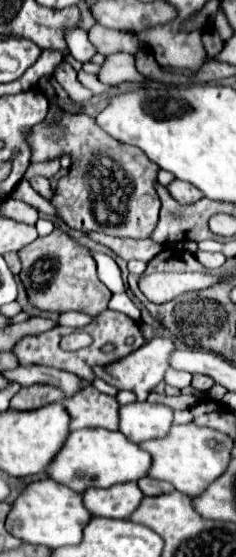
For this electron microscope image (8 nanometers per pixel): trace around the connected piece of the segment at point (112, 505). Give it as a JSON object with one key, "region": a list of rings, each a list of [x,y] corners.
{"region":[[[136,482],[116,484],[112,488],[88,488],[84,492],[84,506],[92,516],[104,518],[130,518],[140,506],[144,494]]]}

